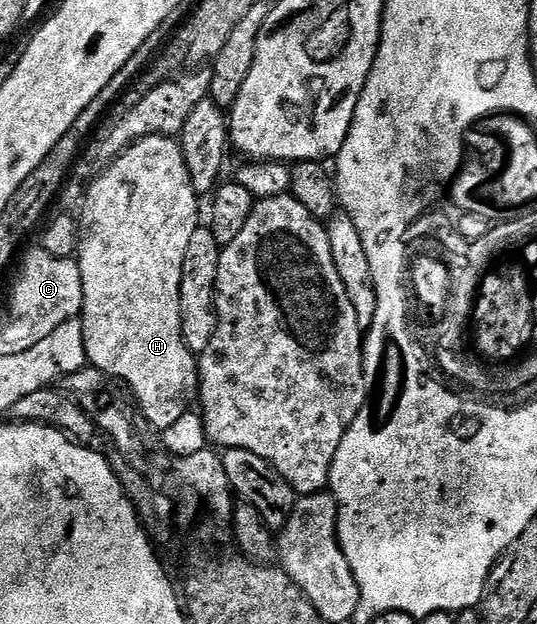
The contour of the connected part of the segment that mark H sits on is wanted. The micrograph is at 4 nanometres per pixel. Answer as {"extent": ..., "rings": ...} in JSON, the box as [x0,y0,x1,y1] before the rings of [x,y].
{"extent":[78,137,200,431],"rings":[[[147,137],[134,143],[93,181],[96,182],[89,187],[88,198],[84,201],[84,217],[82,216],[82,232],[78,250],[82,295],[84,296],[84,305],[80,308],[79,319],[86,339],[86,355],[90,364],[96,369],[101,369],[103,373],[107,373],[109,378],[121,377],[132,388],[133,395],[140,400],[140,409],[144,412],[145,419],[156,428],[156,431],[162,431],[166,427],[170,427],[170,423],[182,419],[184,413],[189,412],[191,405],[188,404],[191,401],[193,404],[200,384],[198,357],[197,354],[190,351],[190,347],[186,347],[180,319],[181,269],[185,259],[186,246],[190,243],[190,235],[194,235],[194,231],[198,227],[198,221],[196,221],[198,194],[194,191],[192,180],[186,171],[186,161],[182,159],[179,140],[171,137]]]}

